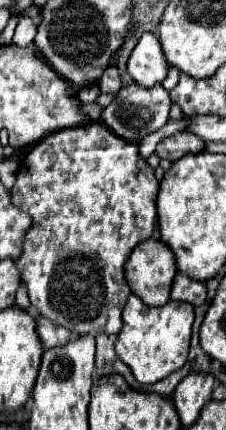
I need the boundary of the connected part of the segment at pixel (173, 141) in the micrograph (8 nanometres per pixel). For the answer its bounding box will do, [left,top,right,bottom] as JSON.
[157,132,207,162]

